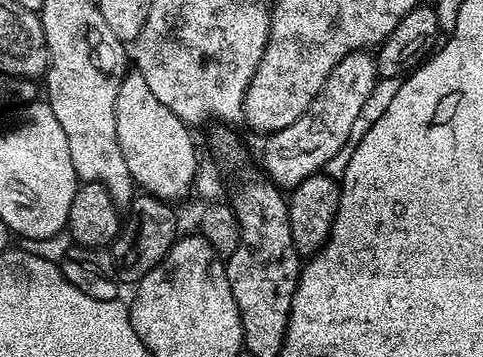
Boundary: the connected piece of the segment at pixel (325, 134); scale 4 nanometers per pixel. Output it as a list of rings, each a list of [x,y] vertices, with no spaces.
[[[372,53],[348,54],[341,60],[331,72],[331,76],[327,76],[323,88],[319,88],[319,96],[311,100],[311,108],[307,108],[307,112],[303,112],[303,116],[299,116],[295,124],[287,124],[287,128],[264,139],[265,170],[269,173],[268,181],[278,188],[292,188],[307,180],[307,176],[324,171],[335,156],[335,152],[350,145],[351,128],[355,128],[355,120],[359,120],[359,112],[363,112],[363,104],[367,104],[367,96],[371,96],[378,80],[377,60]]]

